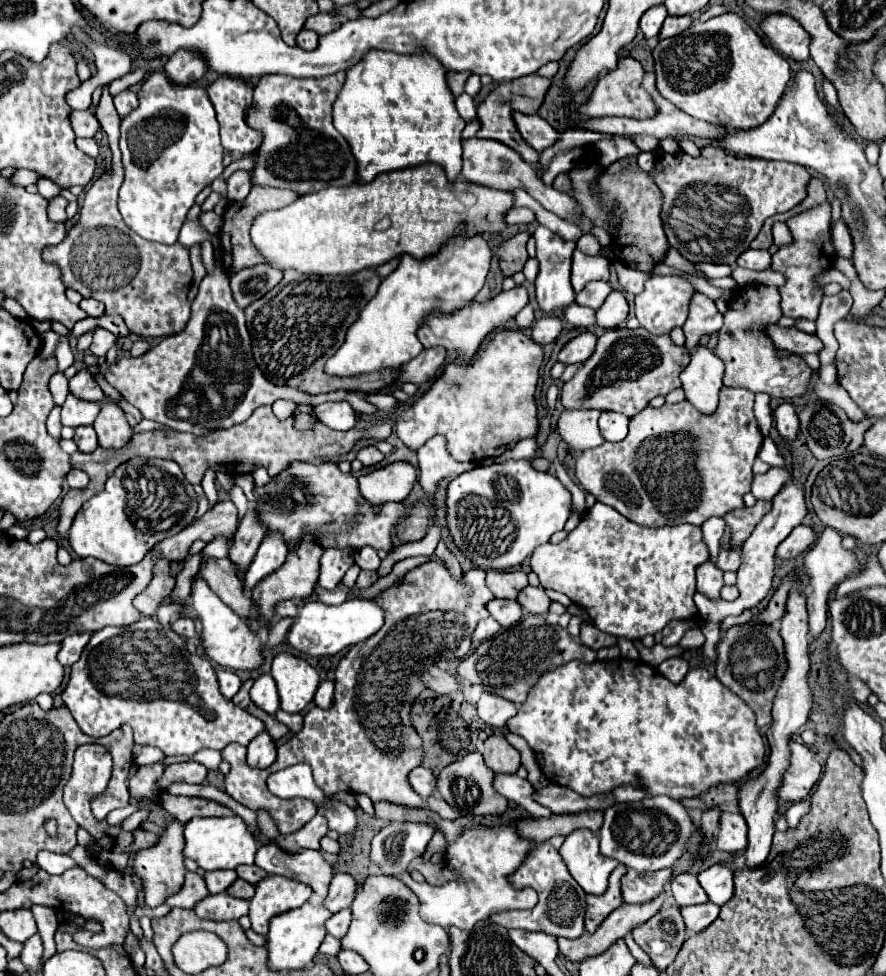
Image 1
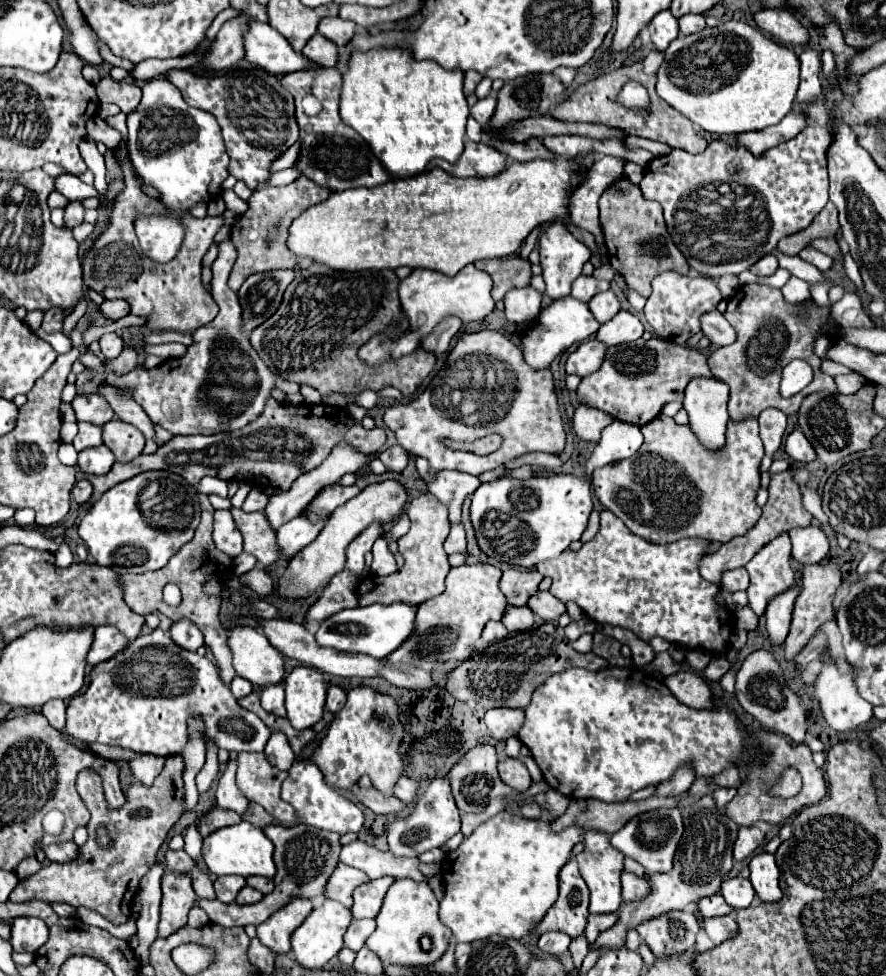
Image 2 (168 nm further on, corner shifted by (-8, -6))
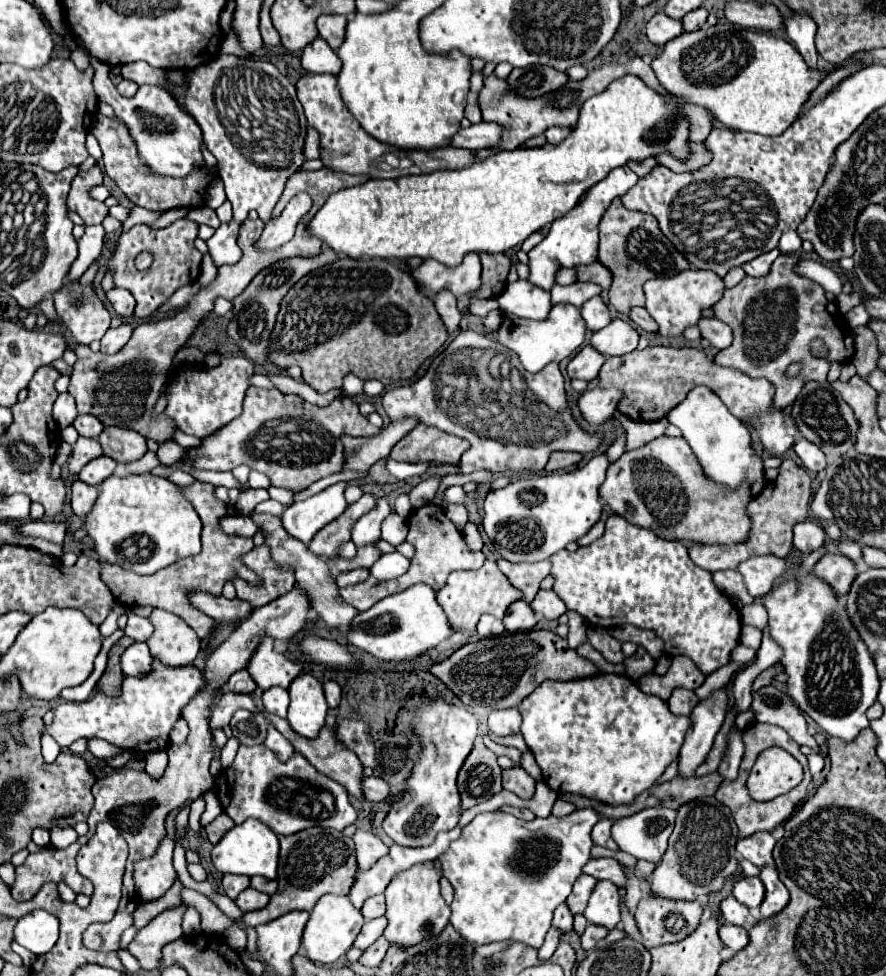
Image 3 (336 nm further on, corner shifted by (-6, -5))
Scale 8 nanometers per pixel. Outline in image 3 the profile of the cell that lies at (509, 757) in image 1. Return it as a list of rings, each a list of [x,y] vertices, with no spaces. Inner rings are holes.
[[[514,766],[514,768],[502,770],[502,786],[520,798],[532,798],[536,782],[532,776],[528,776],[524,768]]]

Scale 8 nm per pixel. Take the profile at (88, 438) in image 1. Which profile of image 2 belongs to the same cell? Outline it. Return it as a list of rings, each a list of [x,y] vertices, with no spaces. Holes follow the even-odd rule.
[[[100,445],[96,449],[84,449],[78,455],[78,467],[86,475],[106,475],[114,465],[114,455],[106,445]]]

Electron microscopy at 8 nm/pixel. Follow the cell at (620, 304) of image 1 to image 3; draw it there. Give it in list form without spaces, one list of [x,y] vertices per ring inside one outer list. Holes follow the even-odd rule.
[[[614,318],[606,328],[592,334],[590,344],[604,356],[620,356],[638,346],[638,330],[622,318]]]

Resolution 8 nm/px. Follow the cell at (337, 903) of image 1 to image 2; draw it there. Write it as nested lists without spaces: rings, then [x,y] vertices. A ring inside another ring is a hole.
[[[382,877],[382,879],[370,881],[368,885],[360,885],[354,891],[354,907],[352,907],[354,919],[376,917],[378,909],[382,907],[382,899],[392,883],[394,883],[392,877]]]

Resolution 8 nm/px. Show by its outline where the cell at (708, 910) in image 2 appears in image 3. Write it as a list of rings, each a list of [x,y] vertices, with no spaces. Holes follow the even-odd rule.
[[[728,896],[720,902],[720,914],[724,922],[744,926],[744,928],[750,928],[756,922],[756,916],[748,908],[744,908],[734,896]]]

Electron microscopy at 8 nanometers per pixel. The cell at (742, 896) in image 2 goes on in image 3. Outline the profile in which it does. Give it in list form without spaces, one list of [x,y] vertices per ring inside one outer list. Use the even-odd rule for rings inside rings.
[[[746,876],[746,878],[740,878],[734,884],[732,896],[740,904],[744,904],[746,908],[756,910],[760,906],[760,902],[764,900],[764,886],[762,886],[762,882],[756,876]]]

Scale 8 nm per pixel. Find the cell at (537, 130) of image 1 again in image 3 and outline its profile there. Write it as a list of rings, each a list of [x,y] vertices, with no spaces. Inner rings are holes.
[[[556,126],[556,128],[548,128],[544,134],[546,134],[546,138],[548,138],[550,144],[560,144],[564,138],[568,138],[570,132],[572,132],[570,128],[560,128],[560,126]]]

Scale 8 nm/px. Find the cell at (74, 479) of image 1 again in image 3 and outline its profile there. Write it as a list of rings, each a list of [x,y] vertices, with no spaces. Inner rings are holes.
[[[76,480],[70,490],[70,504],[76,516],[86,516],[96,502],[96,486],[84,484],[82,480]]]

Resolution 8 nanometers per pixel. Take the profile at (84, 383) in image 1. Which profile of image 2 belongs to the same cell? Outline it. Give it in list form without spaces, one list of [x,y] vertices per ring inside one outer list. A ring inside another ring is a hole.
[[[76,395],[76,399],[72,401],[72,409],[74,409],[78,423],[86,421],[86,423],[94,423],[98,427],[102,427],[104,423],[108,423],[114,417],[112,407],[100,395]]]

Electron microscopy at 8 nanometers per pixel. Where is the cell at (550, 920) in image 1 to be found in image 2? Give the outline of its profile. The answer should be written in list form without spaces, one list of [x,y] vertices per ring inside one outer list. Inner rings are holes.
[[[570,859],[560,871],[560,897],[540,921],[534,935],[546,931],[564,931],[570,937],[584,933],[588,919],[588,885],[578,873],[576,859]]]

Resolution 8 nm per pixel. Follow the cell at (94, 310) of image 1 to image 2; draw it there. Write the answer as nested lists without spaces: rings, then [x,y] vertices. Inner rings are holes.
[[[106,299],[106,301],[100,305],[100,311],[102,311],[108,319],[118,321],[118,319],[122,319],[122,317],[126,317],[126,315],[130,313],[130,307],[128,307],[128,303],[122,301],[122,299],[114,299],[114,301],[108,301],[108,299]]]

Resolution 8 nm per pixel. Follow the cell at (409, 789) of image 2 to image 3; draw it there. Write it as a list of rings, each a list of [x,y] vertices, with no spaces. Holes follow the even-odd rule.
[[[372,776],[372,778],[364,778],[364,796],[370,802],[382,802],[390,796],[390,786],[386,780]]]

